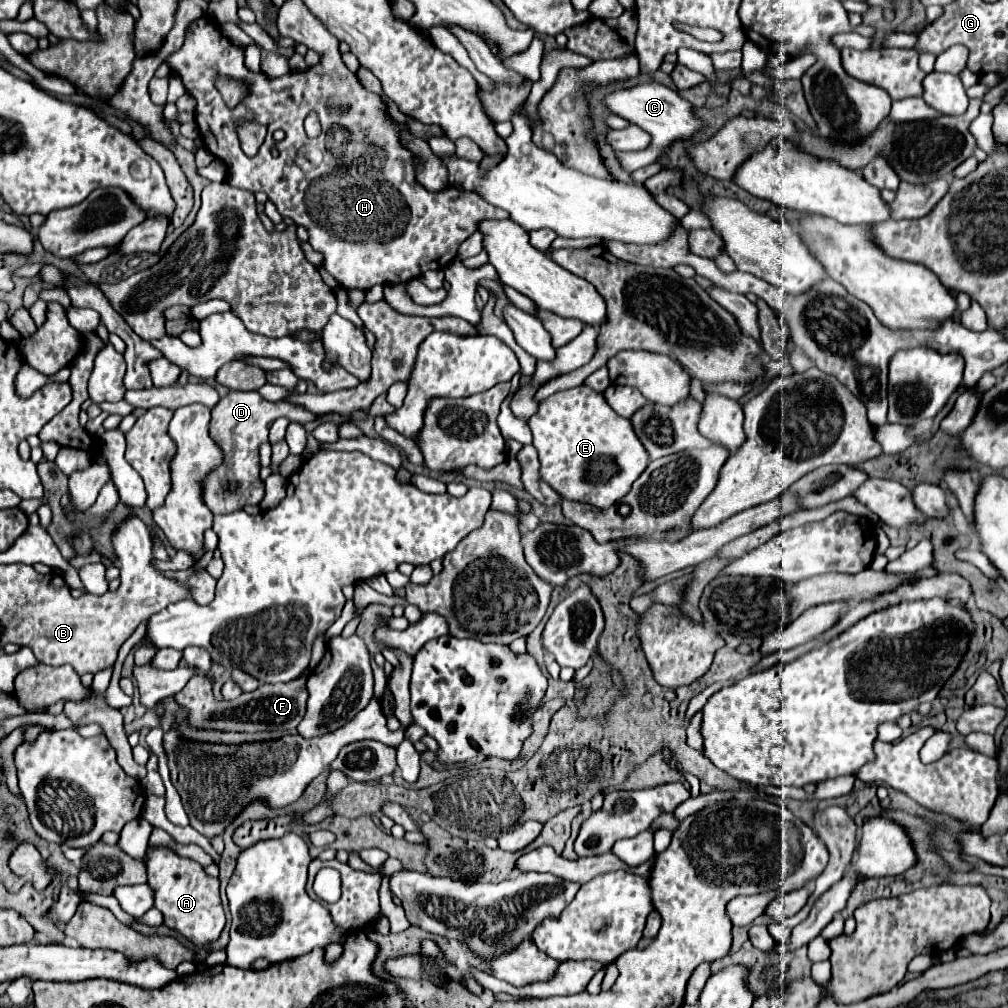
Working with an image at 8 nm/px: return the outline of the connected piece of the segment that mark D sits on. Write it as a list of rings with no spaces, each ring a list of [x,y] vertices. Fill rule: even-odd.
[[[229,392],[225,398],[219,400],[217,408],[211,410],[211,428],[213,436],[221,444],[225,452],[223,468],[217,468],[213,478],[205,482],[205,504],[213,514],[229,514],[241,510],[245,504],[259,504],[263,500],[263,480],[259,478],[259,444],[267,442],[269,424],[281,416],[289,418],[291,422],[307,424],[317,420],[319,416],[309,412],[299,404],[289,404],[287,400],[269,402],[259,392]]]

